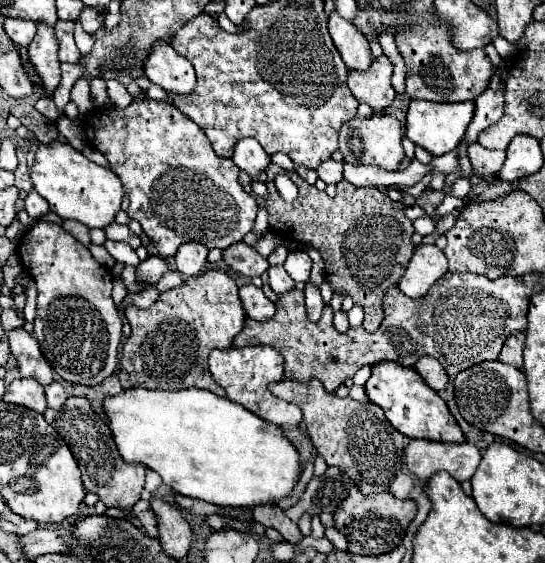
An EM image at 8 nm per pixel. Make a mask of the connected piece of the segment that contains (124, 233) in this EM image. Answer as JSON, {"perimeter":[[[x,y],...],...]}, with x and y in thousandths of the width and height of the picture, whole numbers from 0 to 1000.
{"perimeter":[[[204,394],[204,398],[193,405],[193,416],[196,416],[200,426],[226,426],[226,430],[233,430],[240,440],[255,440],[255,437],[259,437],[255,419],[248,419],[229,398]]]}

